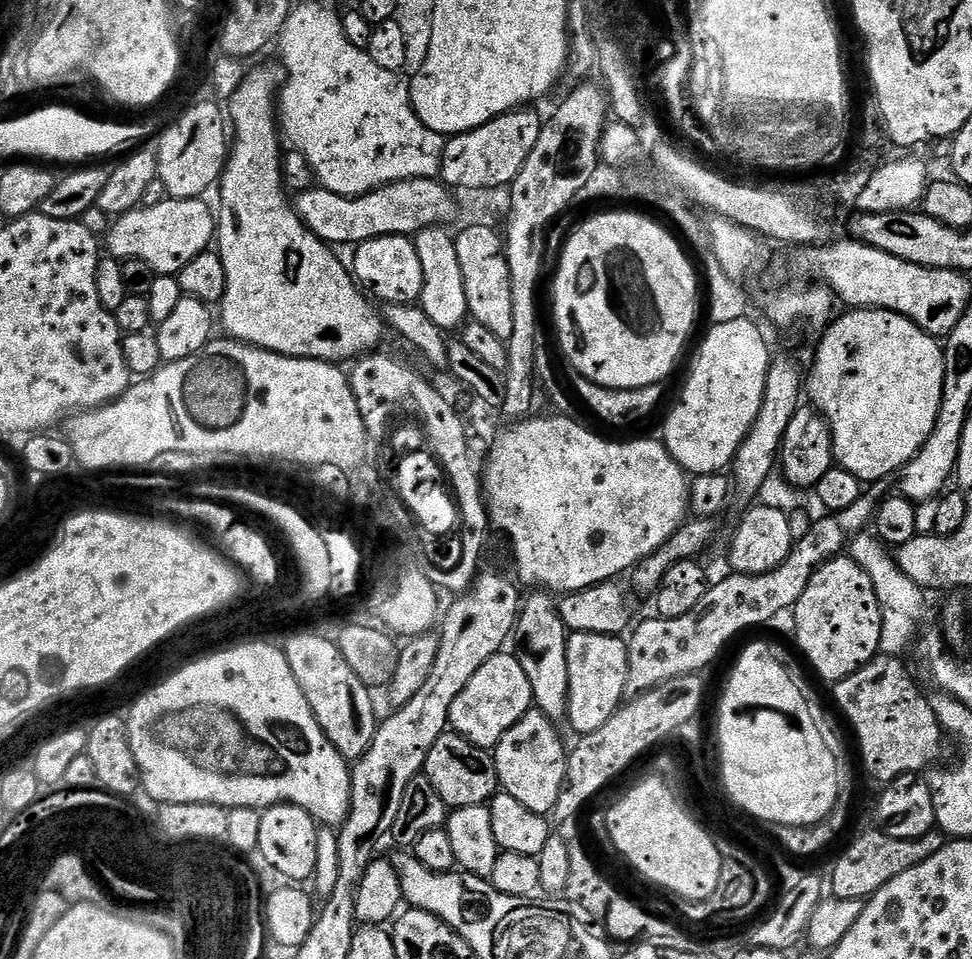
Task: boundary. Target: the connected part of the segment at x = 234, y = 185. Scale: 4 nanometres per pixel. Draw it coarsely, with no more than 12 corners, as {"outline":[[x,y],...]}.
{"outline":[[277,69],[226,104],[218,320],[352,362],[386,323],[285,189]]}

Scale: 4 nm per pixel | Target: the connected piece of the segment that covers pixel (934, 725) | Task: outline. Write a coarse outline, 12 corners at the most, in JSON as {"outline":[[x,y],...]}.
{"outline":[[896,654],[834,684],[864,768],[931,769],[946,741]]}

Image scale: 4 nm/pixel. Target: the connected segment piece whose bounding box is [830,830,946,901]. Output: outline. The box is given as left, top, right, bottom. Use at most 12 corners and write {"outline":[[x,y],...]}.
{"outline":[[864,832],[832,868],[831,895],[867,901],[946,842]]}

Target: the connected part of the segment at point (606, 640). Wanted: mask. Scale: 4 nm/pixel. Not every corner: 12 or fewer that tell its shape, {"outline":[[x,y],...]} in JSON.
{"outline":[[619,635],[568,638],[568,715],[577,737],[602,730],[628,692]]}

